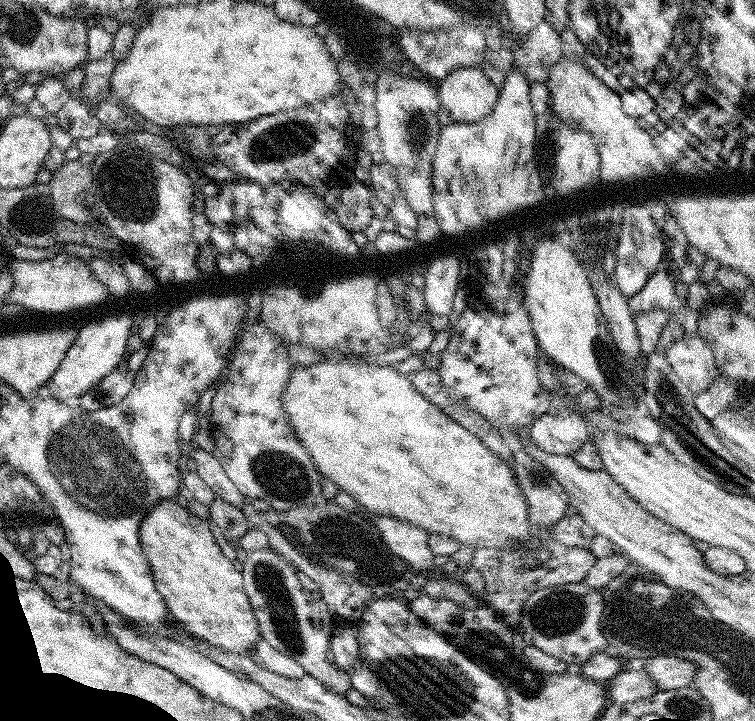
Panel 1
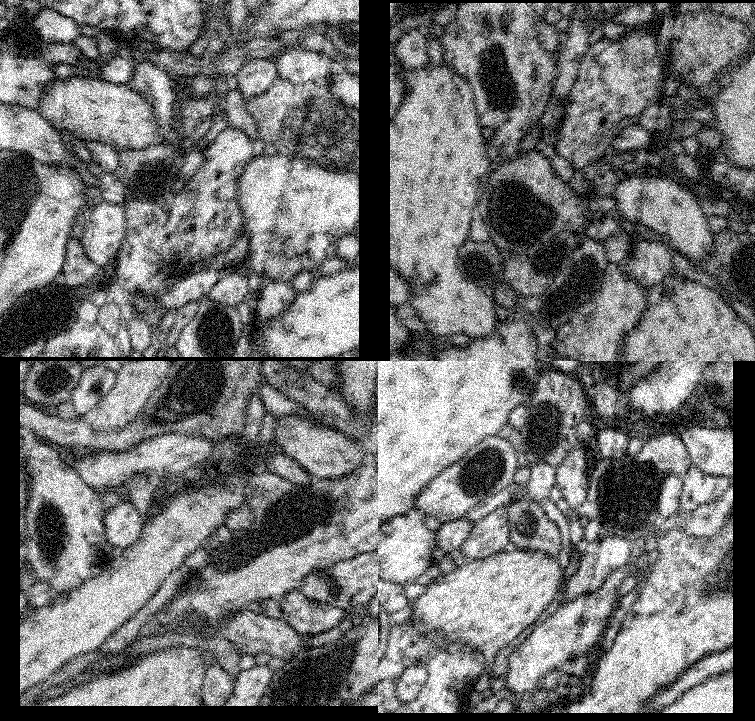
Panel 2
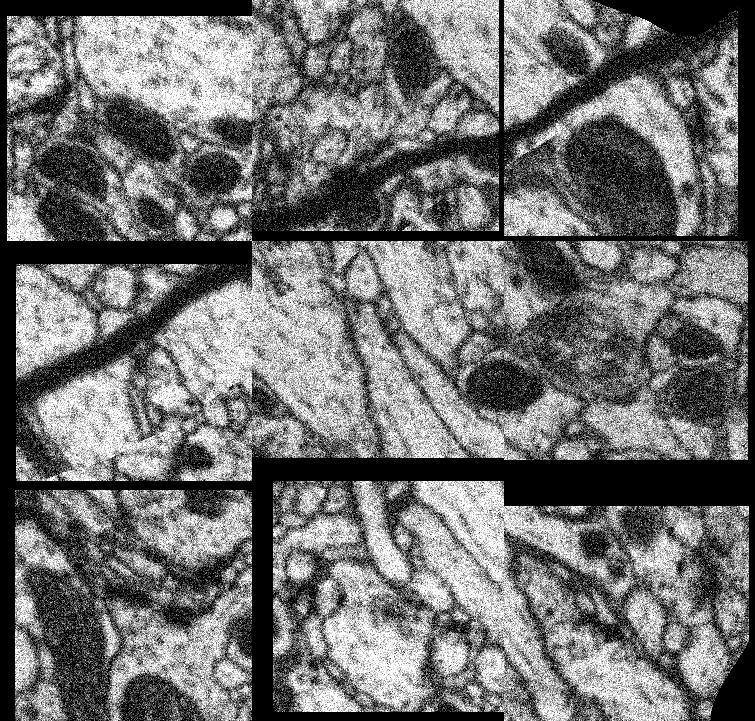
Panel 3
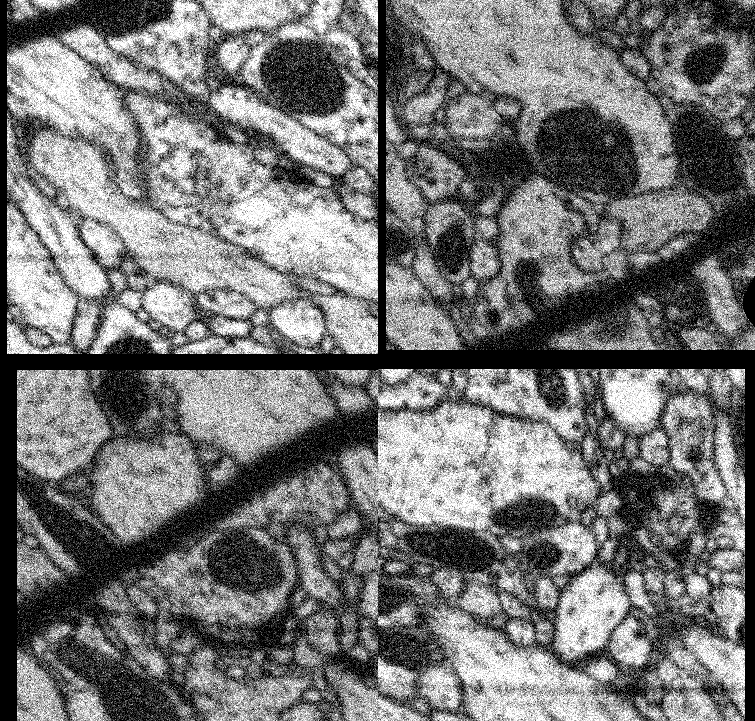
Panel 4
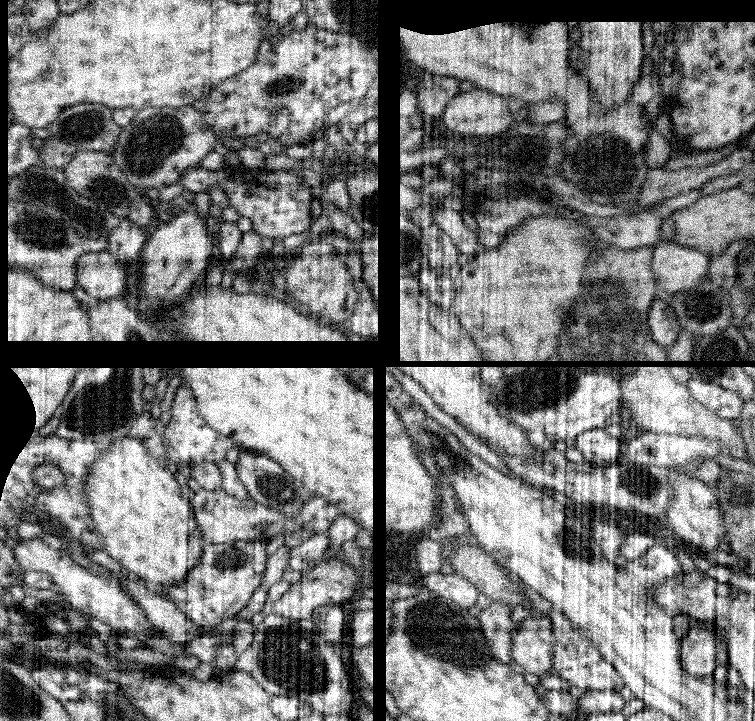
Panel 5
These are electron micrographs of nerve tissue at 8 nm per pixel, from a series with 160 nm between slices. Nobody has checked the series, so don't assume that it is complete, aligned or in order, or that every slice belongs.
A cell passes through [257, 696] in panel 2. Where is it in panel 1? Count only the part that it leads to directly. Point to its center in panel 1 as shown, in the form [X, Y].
[411, 543]

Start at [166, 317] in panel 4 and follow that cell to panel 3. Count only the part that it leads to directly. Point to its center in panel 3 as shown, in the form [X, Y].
[496, 671]

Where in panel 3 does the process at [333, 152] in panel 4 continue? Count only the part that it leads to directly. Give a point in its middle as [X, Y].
[585, 547]

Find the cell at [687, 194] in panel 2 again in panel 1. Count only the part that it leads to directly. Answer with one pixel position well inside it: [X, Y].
[104, 344]

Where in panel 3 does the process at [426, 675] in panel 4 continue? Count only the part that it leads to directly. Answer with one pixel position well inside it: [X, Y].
[118, 288]

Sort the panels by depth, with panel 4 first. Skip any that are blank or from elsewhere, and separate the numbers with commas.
4, 3, 5, 2, 1

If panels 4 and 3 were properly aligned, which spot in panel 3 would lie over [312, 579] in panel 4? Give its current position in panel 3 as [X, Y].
[277, 525]

